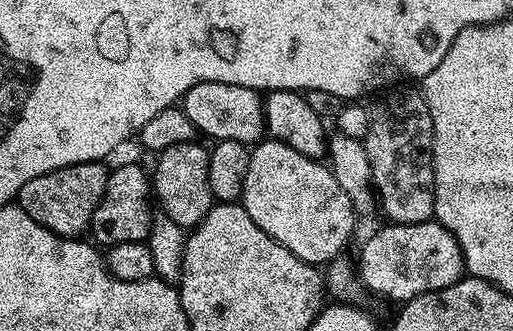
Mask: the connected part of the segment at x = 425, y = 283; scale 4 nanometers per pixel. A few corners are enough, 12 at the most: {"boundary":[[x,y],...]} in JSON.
{"boundary":[[437,221],[387,222],[356,258],[367,292],[415,299],[464,275]]}

